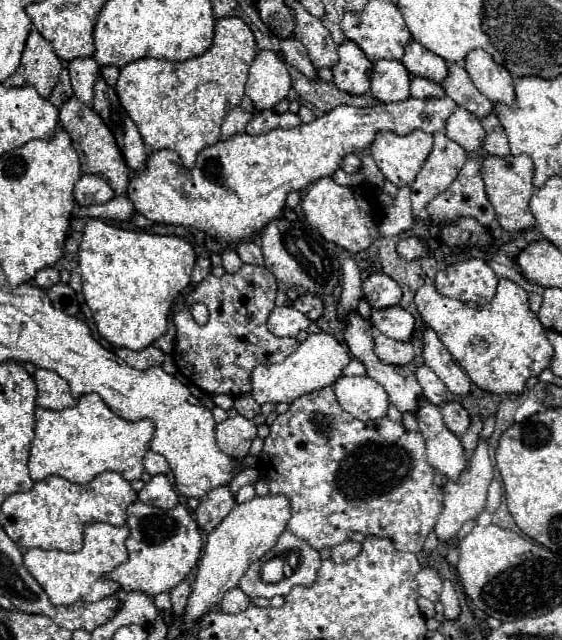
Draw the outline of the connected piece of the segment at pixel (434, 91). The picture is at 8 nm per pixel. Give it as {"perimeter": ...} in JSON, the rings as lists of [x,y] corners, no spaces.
{"perimeter":[[[413,76],[411,78],[411,96],[413,98],[443,98],[445,92],[437,82]]]}

